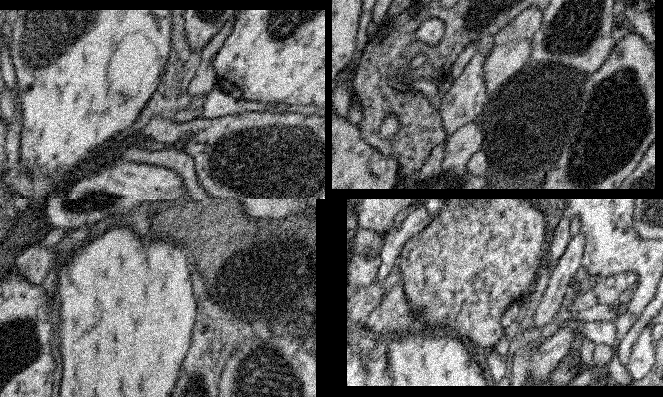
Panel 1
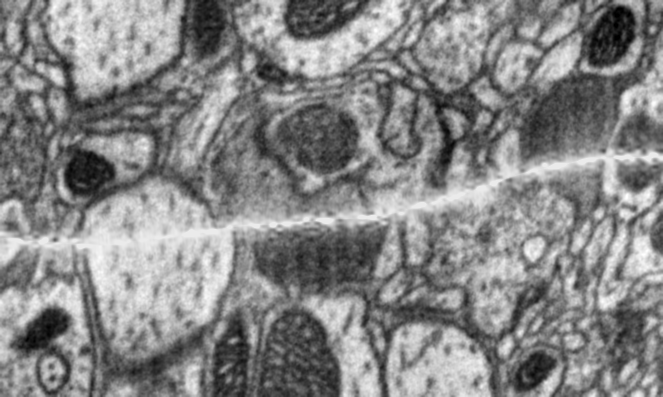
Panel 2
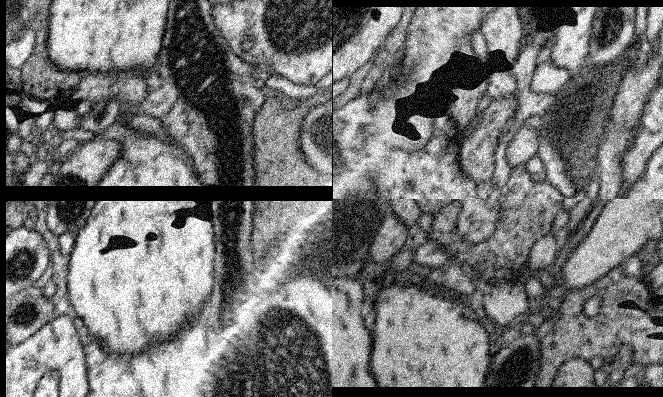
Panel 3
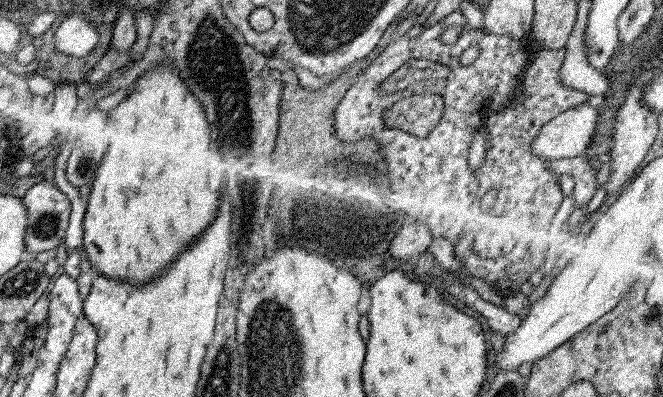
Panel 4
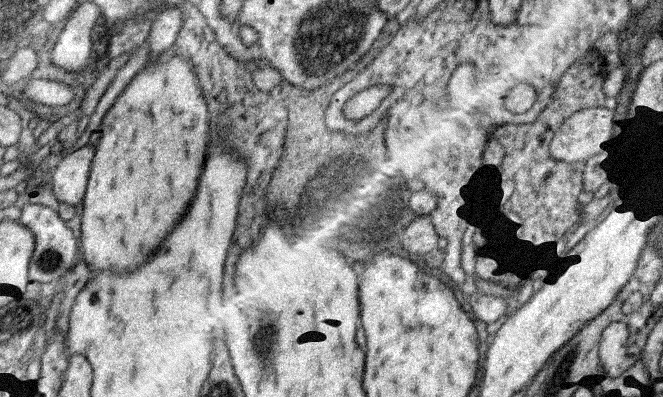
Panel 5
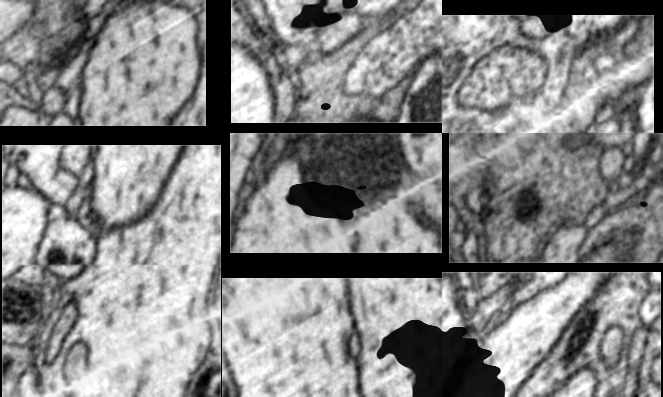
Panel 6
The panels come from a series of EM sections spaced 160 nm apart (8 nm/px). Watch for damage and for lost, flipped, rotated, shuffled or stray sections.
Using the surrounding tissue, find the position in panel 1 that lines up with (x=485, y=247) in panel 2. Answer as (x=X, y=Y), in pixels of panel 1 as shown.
(x=472, y=240)

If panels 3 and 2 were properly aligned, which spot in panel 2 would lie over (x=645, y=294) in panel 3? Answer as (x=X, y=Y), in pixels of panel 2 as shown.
(x=652, y=321)

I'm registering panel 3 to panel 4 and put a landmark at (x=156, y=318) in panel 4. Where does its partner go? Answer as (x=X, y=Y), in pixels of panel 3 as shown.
(x=149, y=348)

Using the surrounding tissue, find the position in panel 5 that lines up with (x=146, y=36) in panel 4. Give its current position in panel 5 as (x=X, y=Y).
(x=140, y=64)

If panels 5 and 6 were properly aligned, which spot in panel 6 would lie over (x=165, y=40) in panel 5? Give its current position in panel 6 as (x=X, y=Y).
(x=156, y=12)

